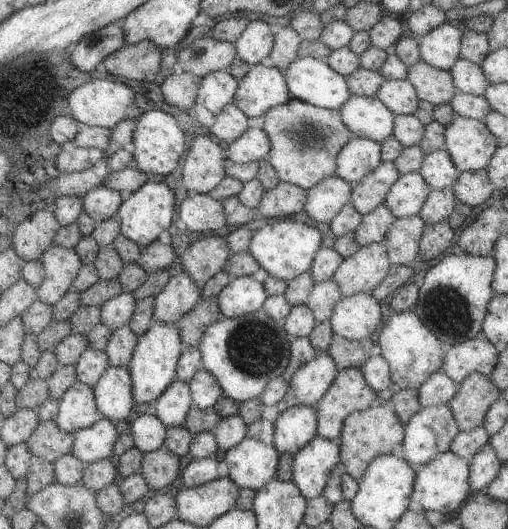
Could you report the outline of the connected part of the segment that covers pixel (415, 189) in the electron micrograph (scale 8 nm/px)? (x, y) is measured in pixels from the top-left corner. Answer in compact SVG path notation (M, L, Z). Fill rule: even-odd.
M412 171L399 175L396 182L393 182L388 189L383 203L393 217L411 217L418 214L430 191L431 188L424 182L420 174Z

